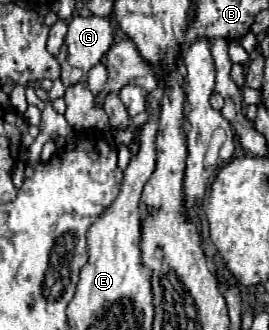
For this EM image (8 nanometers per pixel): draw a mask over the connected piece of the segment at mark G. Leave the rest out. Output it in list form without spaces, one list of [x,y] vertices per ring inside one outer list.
[[[76,16],[68,24],[64,38],[66,56],[58,58],[62,68],[62,84],[72,86],[86,82],[88,70],[100,62],[114,42],[114,26],[110,18]]]

